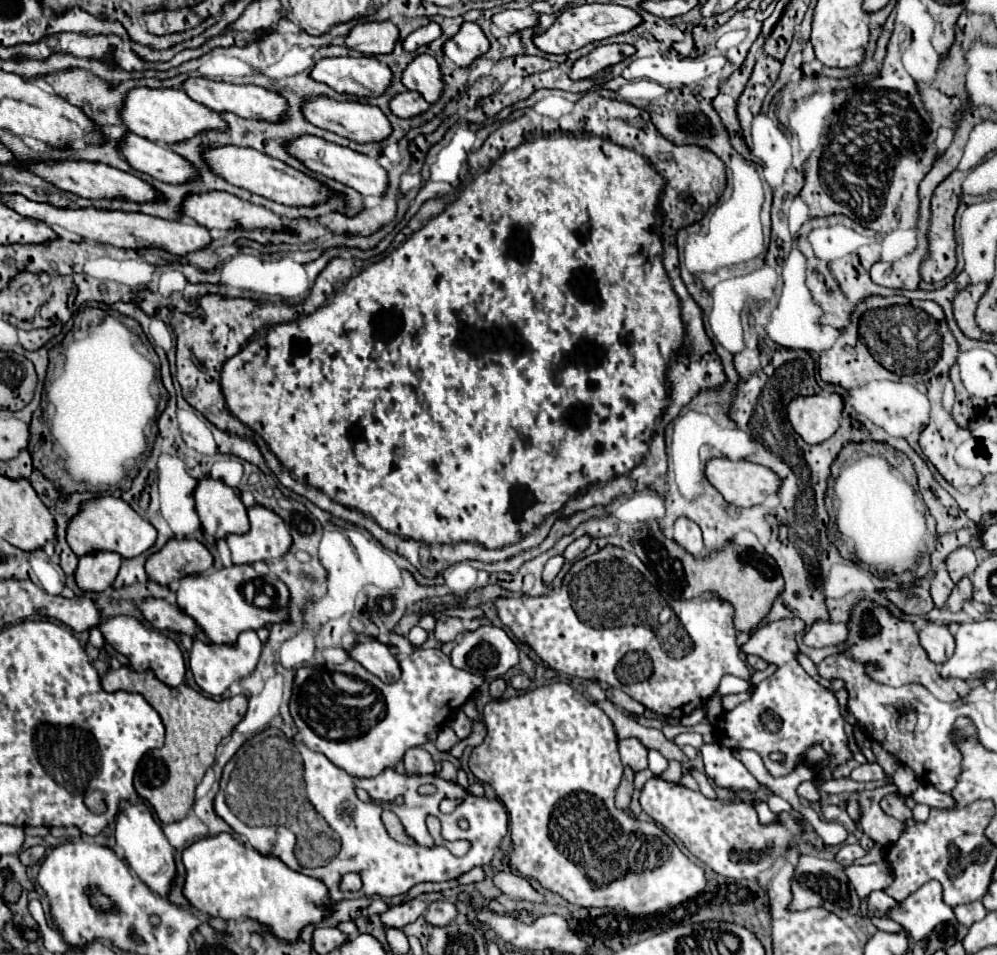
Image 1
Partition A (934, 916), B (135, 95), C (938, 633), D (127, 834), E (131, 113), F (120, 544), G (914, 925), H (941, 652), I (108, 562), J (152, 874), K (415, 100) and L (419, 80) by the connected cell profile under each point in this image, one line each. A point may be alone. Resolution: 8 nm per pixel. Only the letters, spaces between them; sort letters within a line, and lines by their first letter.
A G
B E
C H
D J
F
I
K
L

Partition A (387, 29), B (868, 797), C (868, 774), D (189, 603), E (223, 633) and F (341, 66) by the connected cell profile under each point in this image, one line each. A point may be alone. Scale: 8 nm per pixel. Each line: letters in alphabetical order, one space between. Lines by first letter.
A
B
C
D E
F

